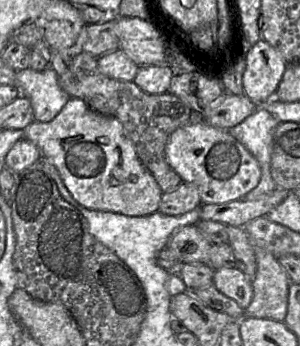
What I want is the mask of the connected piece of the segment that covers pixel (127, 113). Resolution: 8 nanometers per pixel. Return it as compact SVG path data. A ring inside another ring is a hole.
M84 51L72 57L68 70L59 76L59 84L70 97L82 99L91 109L116 117L122 123L134 143L138 158L153 175L163 193L170 193L182 184L182 179L166 160L166 144L176 129L204 118L196 115L179 97L169 92L149 94L133 81L107 77L100 72L97 57Z

